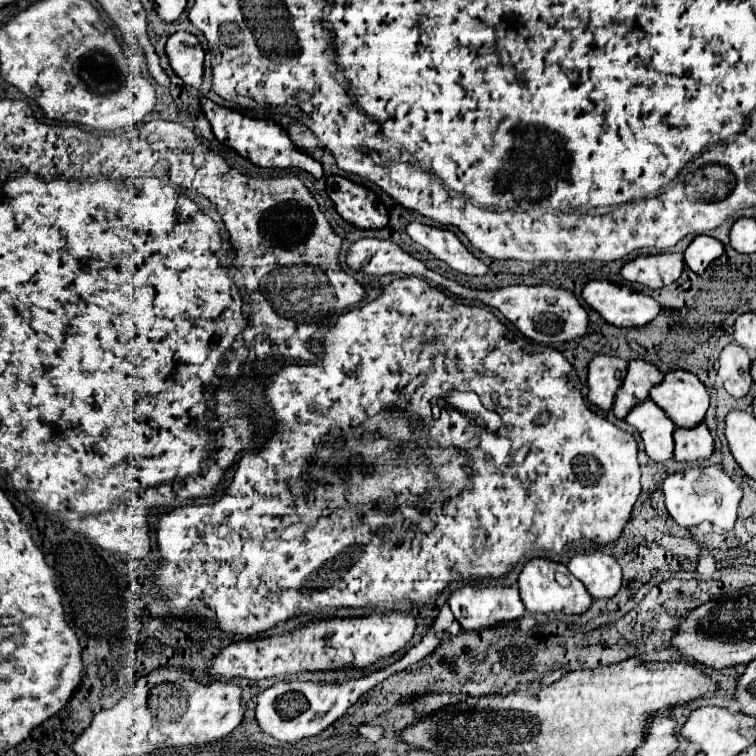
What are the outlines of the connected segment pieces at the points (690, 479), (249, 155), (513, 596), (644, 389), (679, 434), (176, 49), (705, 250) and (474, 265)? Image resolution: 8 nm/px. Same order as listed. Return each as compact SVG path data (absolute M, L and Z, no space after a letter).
M705 466L687 468L667 476L663 482L663 494L667 512L679 526L693 528L701 522L711 522L713 526L719 526L723 530L733 530L743 490L721 470L721 466Z
M201 98L201 110L207 116L215 138L219 142L227 144L229 148L233 148L243 158L251 160L255 166L261 166L261 168L301 168L301 170L313 174L315 178L323 176L323 166L317 160L313 160L311 156L307 156L305 152L297 150L293 146L293 142L289 140L287 132L279 124L275 124L273 120L249 118L249 116L245 116L241 112L217 106L215 102L211 102L207 98Z
M467 584L465 588L459 588L451 594L449 606L451 606L457 622L461 624L461 628L463 630L475 630L475 632L503 626L503 624L519 620L527 614L527 610L519 598L517 588L503 588L501 584L489 584L489 586Z
M631 360L627 378L621 386L621 390L615 396L613 414L619 420L625 420L629 410L639 406L639 402L645 402L649 398L649 390L657 384L661 384L663 374L649 362L643 360Z
M705 424L697 428L677 428L675 430L675 460L677 462L695 462L699 458L709 458L713 454L713 436Z
M175 32L169 36L165 44L165 54L169 58L169 64L173 72L189 86L199 88L203 78L203 58L205 52L199 44L199 40L189 32Z
M695 236L685 250L685 264L691 272L703 274L725 252L723 244L711 236Z
M409 222L407 234L411 236L413 242L421 244L437 260L443 260L461 274L485 276L489 272L489 268L479 258L475 258L451 230L439 230L435 226Z

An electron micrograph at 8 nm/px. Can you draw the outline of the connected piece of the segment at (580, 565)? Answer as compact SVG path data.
M603 552L577 554L567 564L569 572L583 582L591 598L613 598L621 588L621 566Z

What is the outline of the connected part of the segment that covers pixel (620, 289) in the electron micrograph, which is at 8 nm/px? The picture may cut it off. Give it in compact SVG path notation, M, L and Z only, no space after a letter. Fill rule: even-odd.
M607 280L589 282L581 296L609 324L619 328L647 326L663 312L663 306L659 306L651 296Z

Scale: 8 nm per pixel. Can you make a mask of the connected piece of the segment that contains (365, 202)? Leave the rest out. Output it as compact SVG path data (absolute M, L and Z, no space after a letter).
M329 176L327 194L343 220L361 230L385 228L389 212L383 202L365 186L359 186L341 176Z

